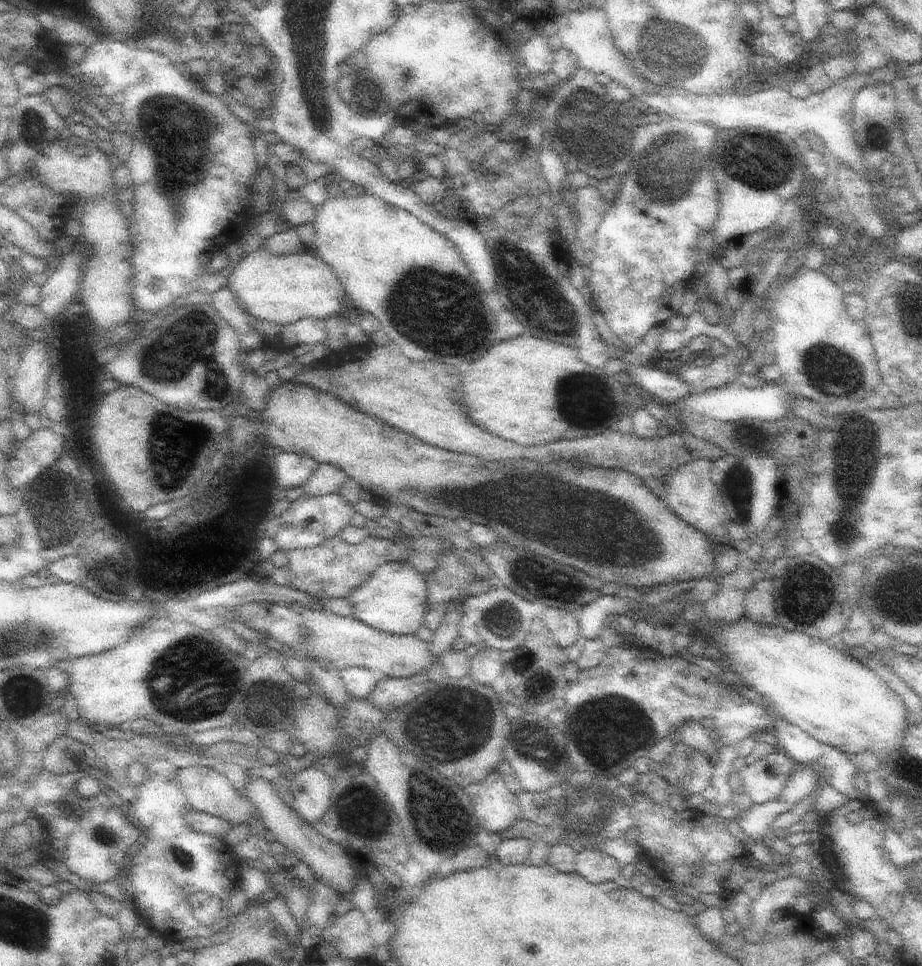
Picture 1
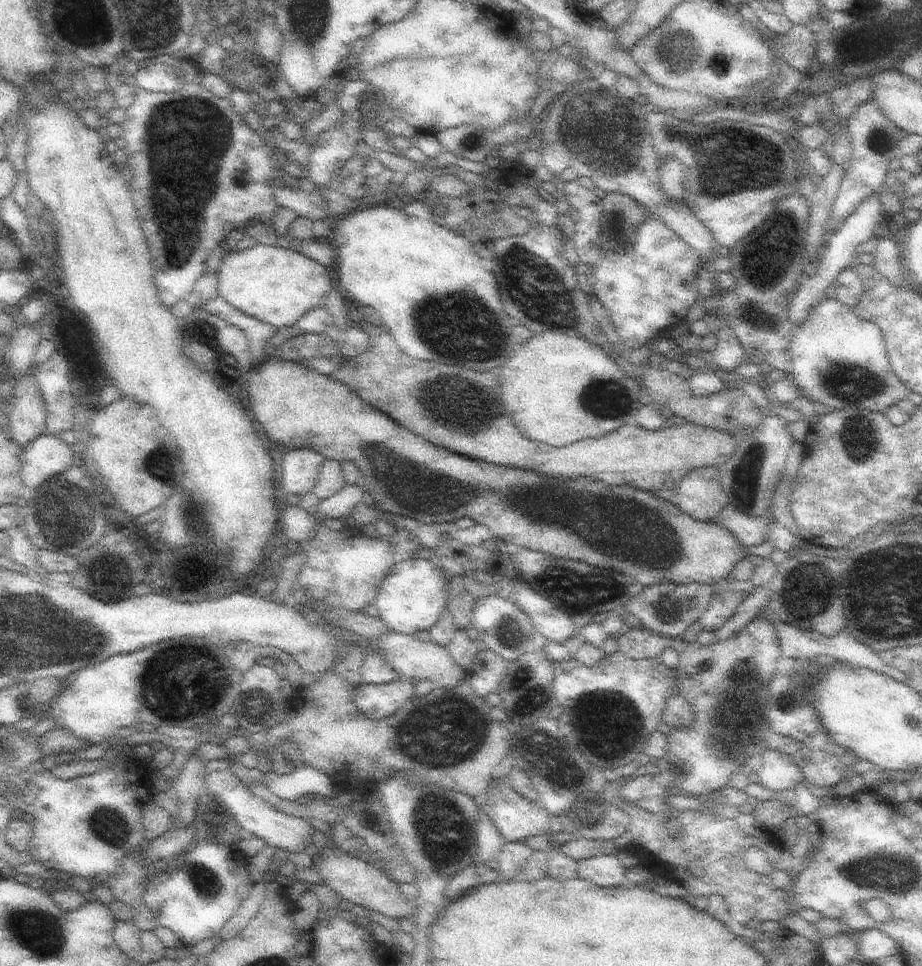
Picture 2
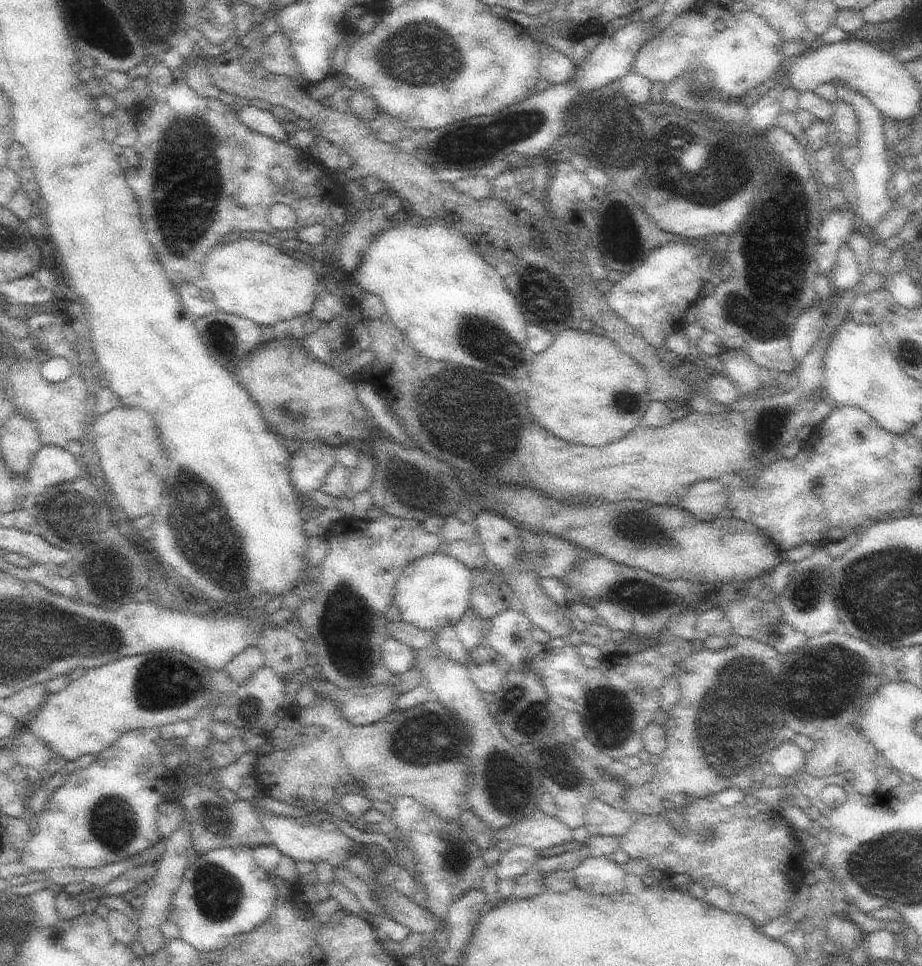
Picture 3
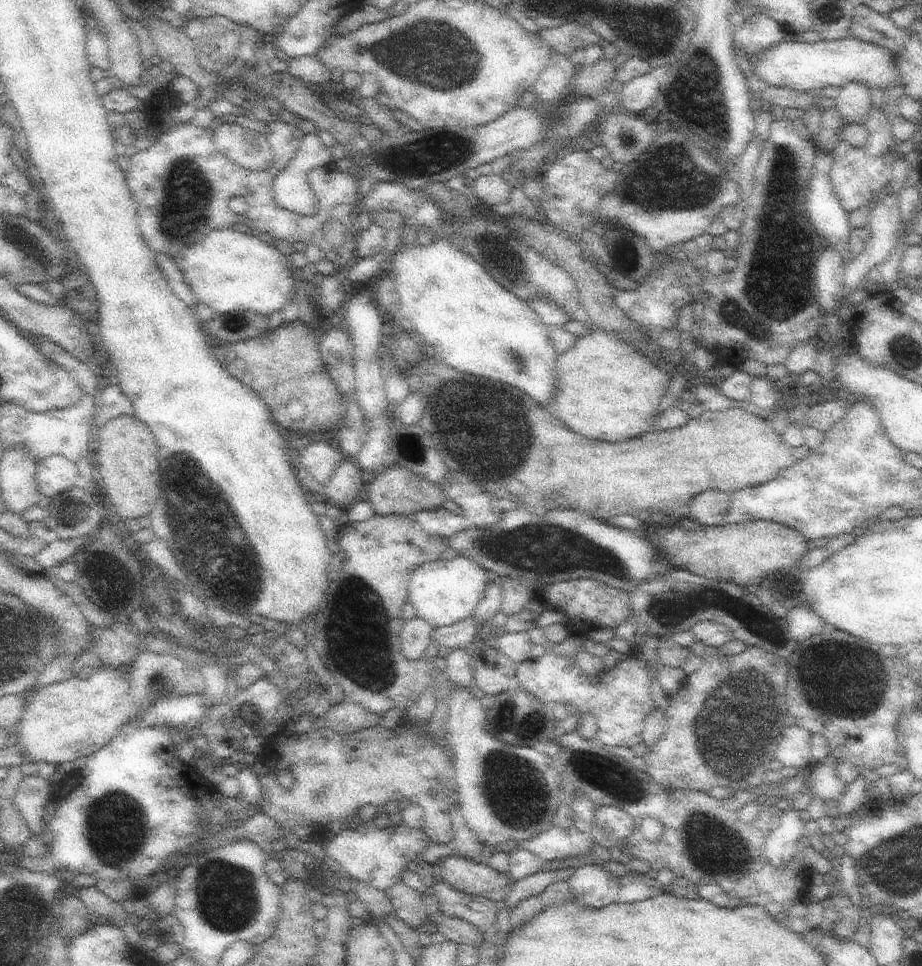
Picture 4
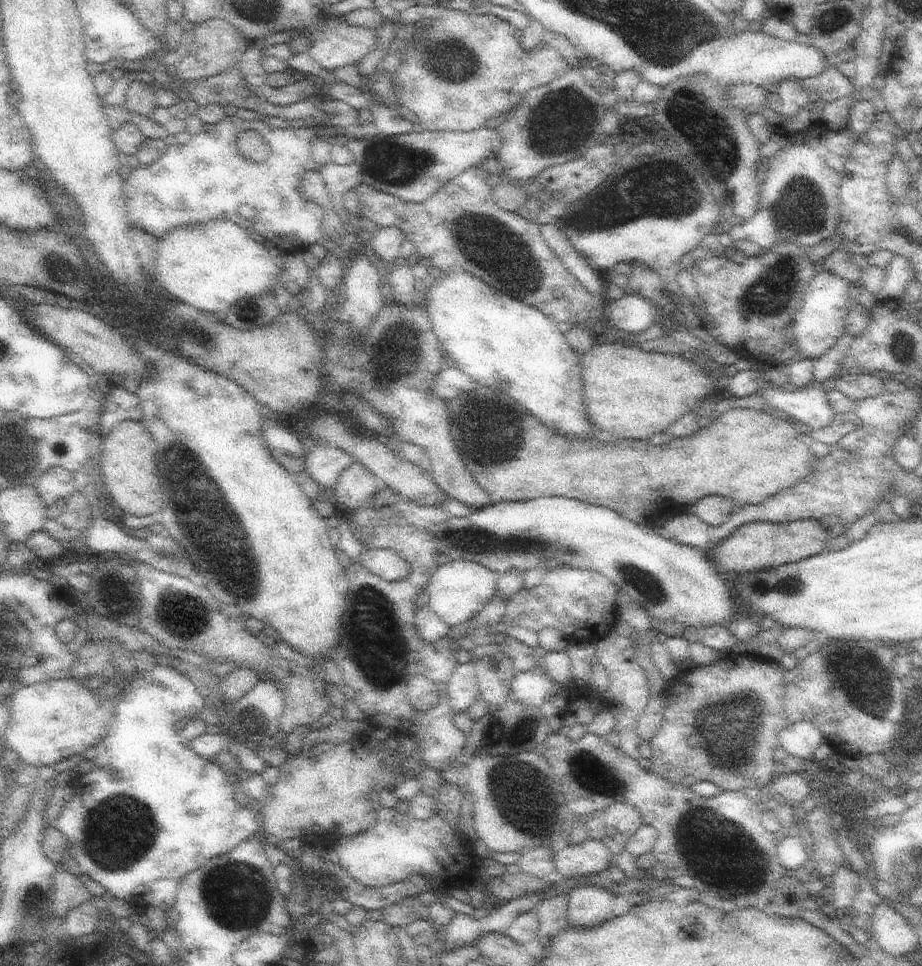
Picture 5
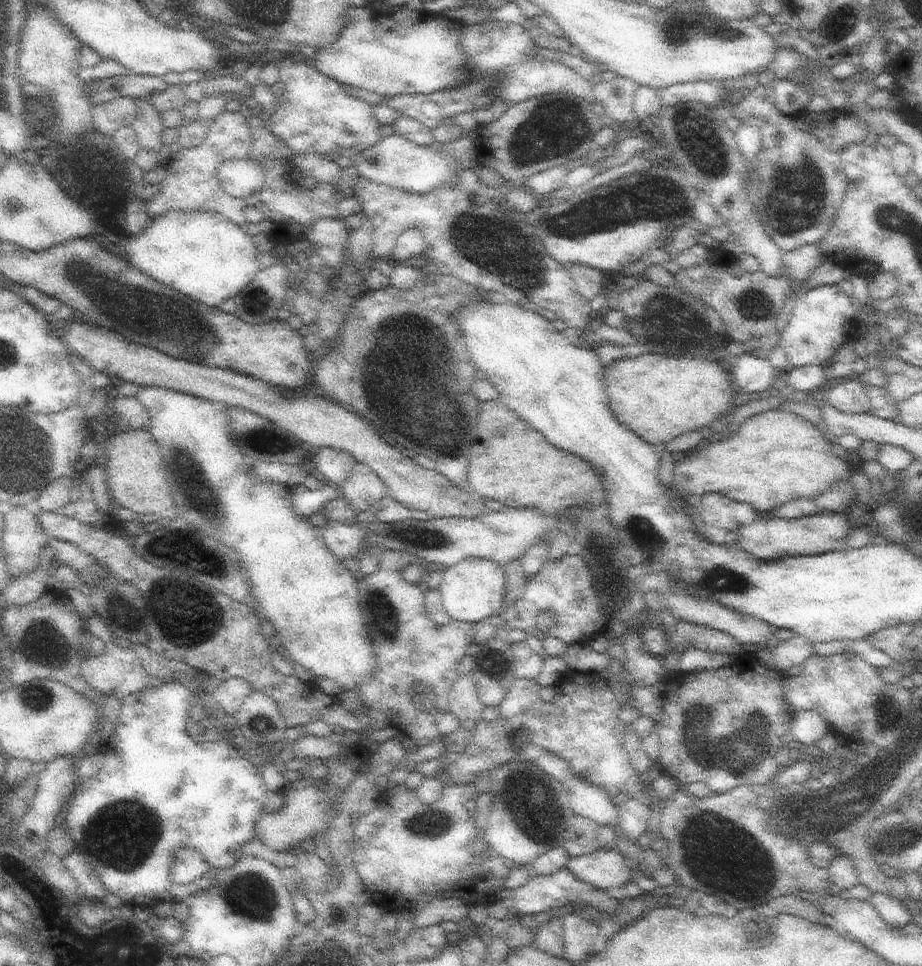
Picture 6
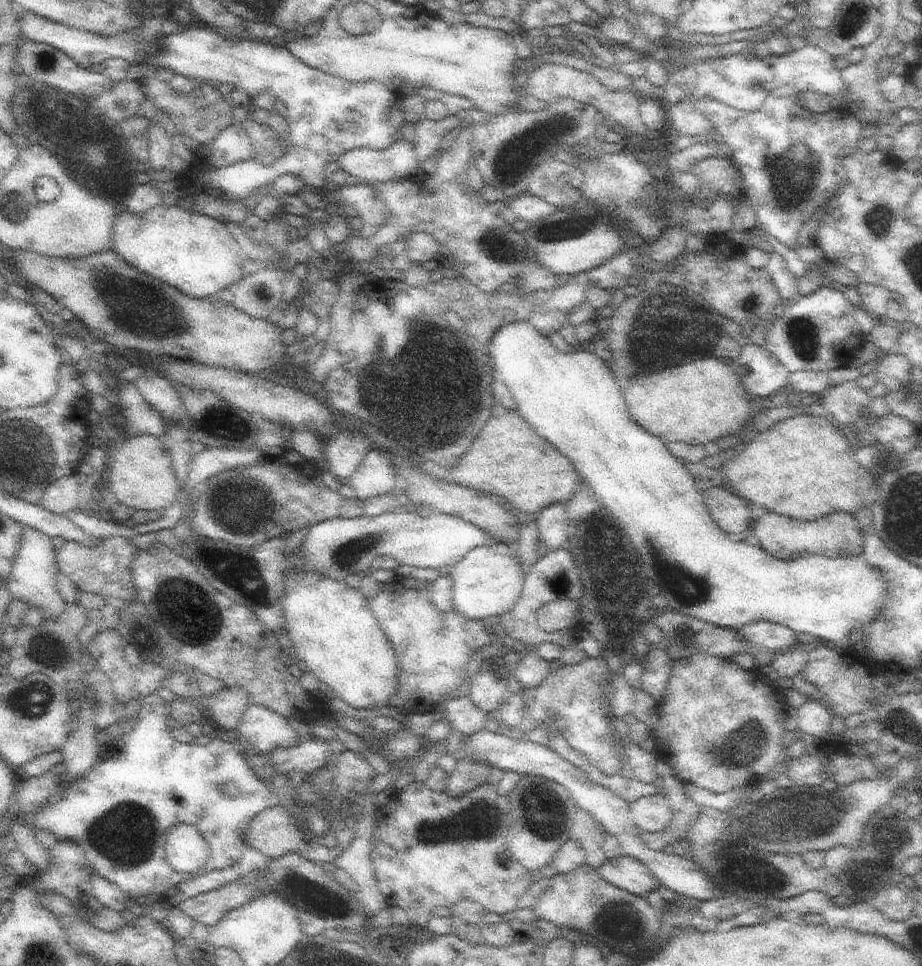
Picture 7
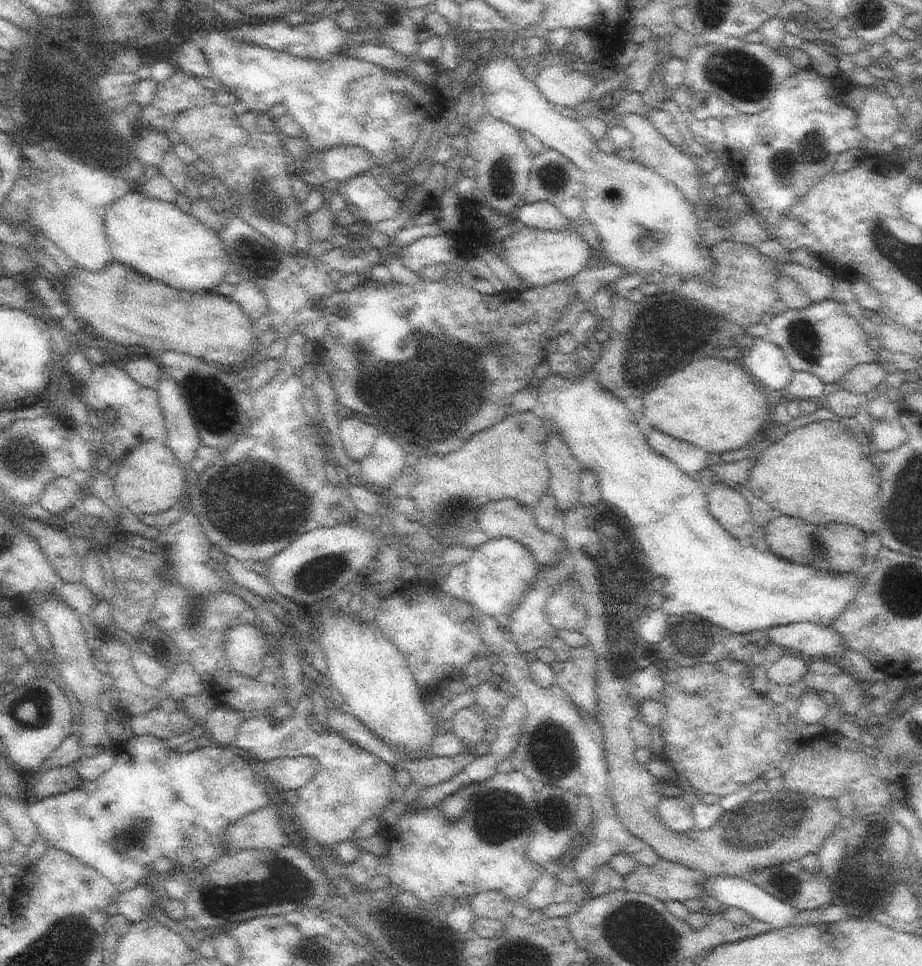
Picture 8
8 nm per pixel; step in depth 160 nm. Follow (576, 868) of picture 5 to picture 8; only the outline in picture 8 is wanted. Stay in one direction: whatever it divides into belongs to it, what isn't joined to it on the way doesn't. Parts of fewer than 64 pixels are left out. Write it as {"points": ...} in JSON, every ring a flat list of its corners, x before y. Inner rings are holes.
{"points":[[660,858,654,866,637,863,636,868,624,876,628,891,648,894,664,902,668,900,683,901,703,900,705,873,696,869]]}

